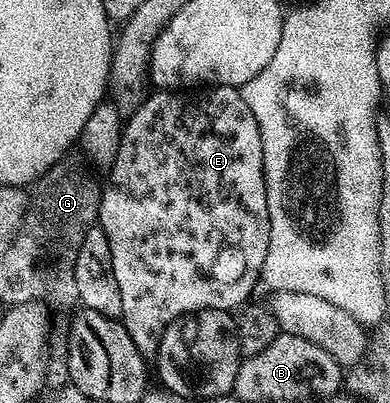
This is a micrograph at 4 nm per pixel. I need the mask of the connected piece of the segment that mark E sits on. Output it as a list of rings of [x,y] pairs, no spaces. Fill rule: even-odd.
[[[211,86],[210,88],[184,88],[181,90],[160,90],[156,89],[154,92],[148,93],[147,98],[141,104],[141,108],[137,108],[137,112],[133,112],[130,118],[126,119],[125,125],[122,127],[122,134],[120,136],[120,144],[117,148],[116,158],[113,160],[110,169],[106,171],[107,176],[102,183],[101,189],[103,195],[99,201],[99,217],[97,225],[105,232],[105,240],[109,244],[109,252],[113,256],[113,276],[117,276],[117,288],[121,288],[121,312],[123,317],[121,319],[123,326],[129,332],[129,336],[133,340],[133,344],[139,350],[140,355],[151,356],[158,355],[159,342],[163,339],[163,334],[167,327],[179,318],[189,314],[194,314],[200,310],[225,310],[228,312],[234,311],[234,306],[239,305],[243,297],[254,288],[255,282],[260,281],[263,272],[263,260],[265,252],[269,246],[269,208],[267,207],[267,181],[263,178],[263,145],[261,144],[261,132],[257,120],[253,116],[253,112],[249,108],[249,104],[245,104],[242,93],[233,86]]]

